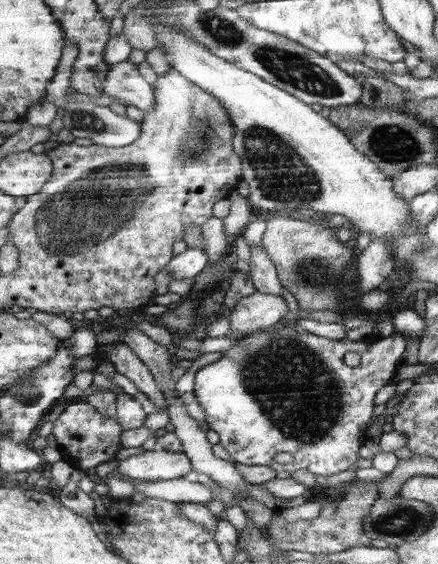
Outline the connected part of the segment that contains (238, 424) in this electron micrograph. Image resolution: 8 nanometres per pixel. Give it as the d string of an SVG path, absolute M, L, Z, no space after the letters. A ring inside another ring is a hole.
M284 325L277 326L273 329L259 330L238 338L237 344L235 344L233 348L224 351L224 354L220 359L199 368L194 379L194 395L206 414L206 421L209 422L209 426L211 426L211 429L219 435L219 444L227 450L231 456L231 460L237 465L268 466L275 469L277 472L284 471L289 473L304 469L315 475L319 480L324 480L331 475L337 475L337 473L348 471L351 465L359 461L363 442L367 440L365 425L369 426L373 421L377 421L377 417L375 417L375 407L377 407L375 397L377 397L377 393L379 393L385 385L393 383L393 375L395 375L397 367L405 363L403 361L405 351L407 351L407 338L396 331L390 336L383 338L370 336L368 339L358 341L352 341L351 339L335 341L328 337L321 337L319 335L314 335L313 333L308 333L305 330L303 330L303 332L297 331L294 327L288 328ZM349 351L355 351L355 353L360 355L361 362L358 366L350 367L345 361L343 361L345 355L347 355ZM279 453L291 454L294 461L292 463L277 463L275 457L277 457Z

